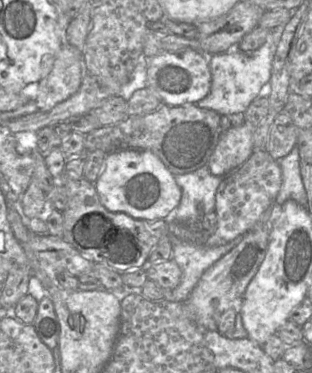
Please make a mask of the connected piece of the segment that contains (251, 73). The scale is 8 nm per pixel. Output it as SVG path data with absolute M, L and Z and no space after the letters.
M283 24L272 29L265 42L256 50L240 51L232 49L225 53L209 55L210 91L196 105L200 108L213 110L220 115L244 114L251 102L259 96L262 87L270 81L273 59L284 29L285 25Z

